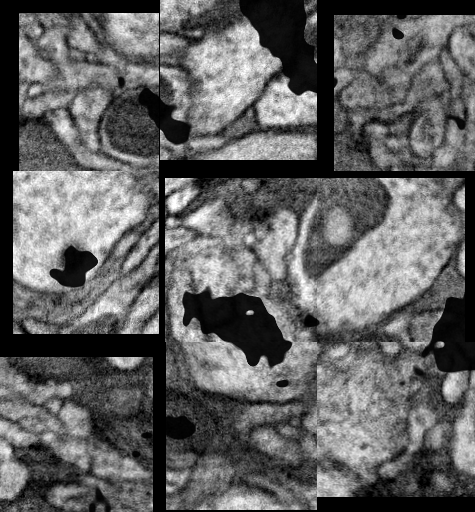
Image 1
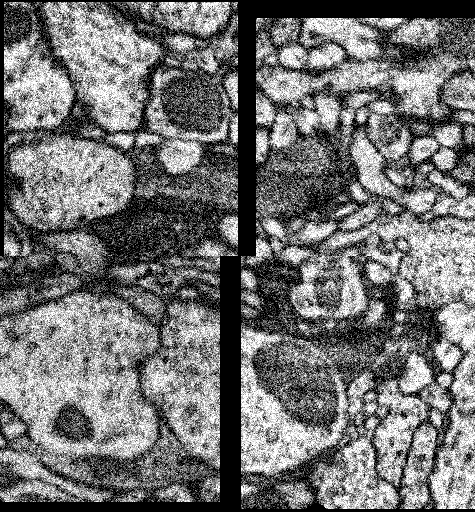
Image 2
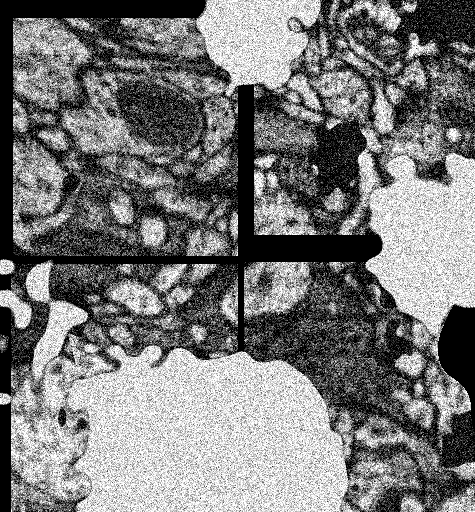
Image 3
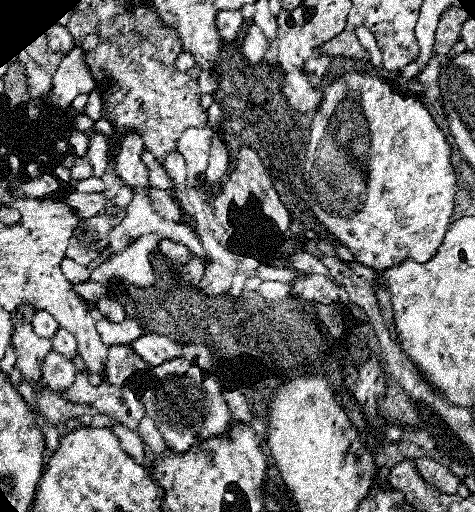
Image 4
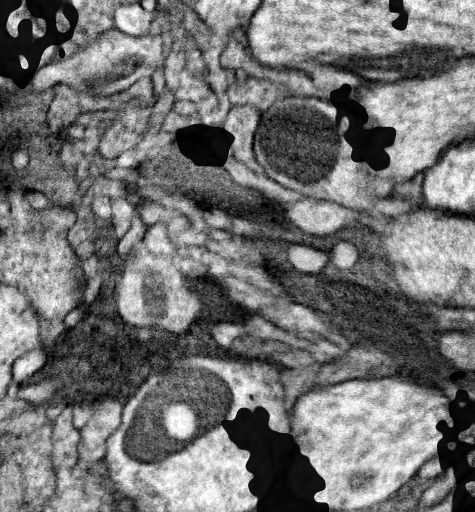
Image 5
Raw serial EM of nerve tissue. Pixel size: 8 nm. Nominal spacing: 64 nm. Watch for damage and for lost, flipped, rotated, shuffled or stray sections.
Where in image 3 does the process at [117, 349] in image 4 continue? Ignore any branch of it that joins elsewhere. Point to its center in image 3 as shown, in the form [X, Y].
[221, 124]

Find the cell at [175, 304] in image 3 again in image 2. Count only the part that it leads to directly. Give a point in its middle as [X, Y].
[264, 256]

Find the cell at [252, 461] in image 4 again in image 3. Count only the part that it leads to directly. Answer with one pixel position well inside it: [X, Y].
[33, 55]

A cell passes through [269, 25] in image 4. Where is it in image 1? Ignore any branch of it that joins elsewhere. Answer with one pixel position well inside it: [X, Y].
[170, 239]

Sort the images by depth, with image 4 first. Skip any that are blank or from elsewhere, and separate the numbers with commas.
4, 2, 1, 5, 3

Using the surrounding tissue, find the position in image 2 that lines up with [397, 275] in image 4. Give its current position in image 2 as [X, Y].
[145, 322]

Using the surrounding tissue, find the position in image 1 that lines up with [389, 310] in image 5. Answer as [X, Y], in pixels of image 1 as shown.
[210, 414]

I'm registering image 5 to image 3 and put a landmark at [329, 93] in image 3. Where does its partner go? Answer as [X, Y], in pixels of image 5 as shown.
[139, 129]

